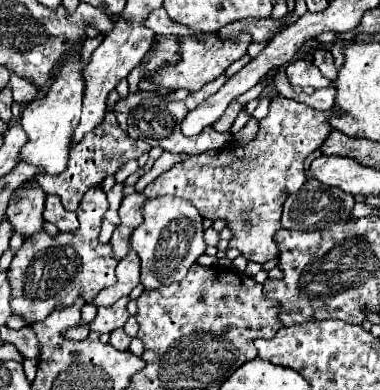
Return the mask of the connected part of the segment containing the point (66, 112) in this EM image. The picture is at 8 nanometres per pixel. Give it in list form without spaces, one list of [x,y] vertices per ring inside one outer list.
[[[77,50],[69,52],[63,58],[53,80],[55,82],[51,84],[45,98],[29,102],[21,114],[21,126],[27,132],[29,142],[23,146],[19,160],[41,166],[45,174],[59,174],[65,170],[71,148],[71,134],[79,124],[79,106],[81,106],[81,92],[85,88],[85,78],[83,78],[83,60]]]

